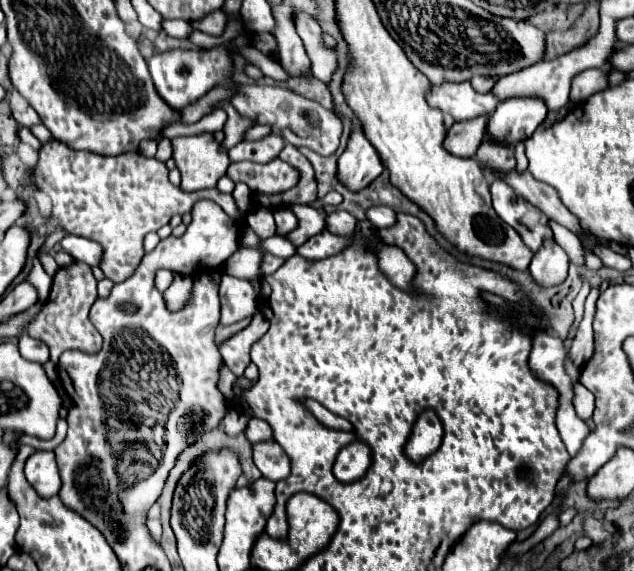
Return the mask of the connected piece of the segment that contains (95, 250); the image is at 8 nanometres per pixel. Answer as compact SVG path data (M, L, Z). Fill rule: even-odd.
M68 234L60 244L62 244L62 250L68 252L74 260L86 262L88 266L96 266L100 262L100 256L102 256L100 244L94 244L86 238L74 236L74 234Z

